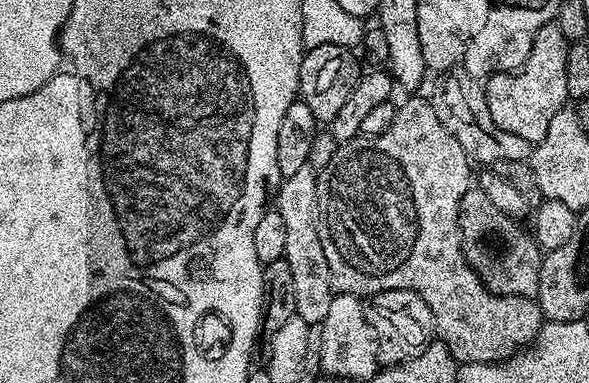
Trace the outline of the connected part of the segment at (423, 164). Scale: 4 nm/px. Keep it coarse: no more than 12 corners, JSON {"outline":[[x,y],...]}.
{"outline":[[428,98],[317,176],[334,292],[417,291],[458,364],[543,326],[465,260],[469,154]]}

